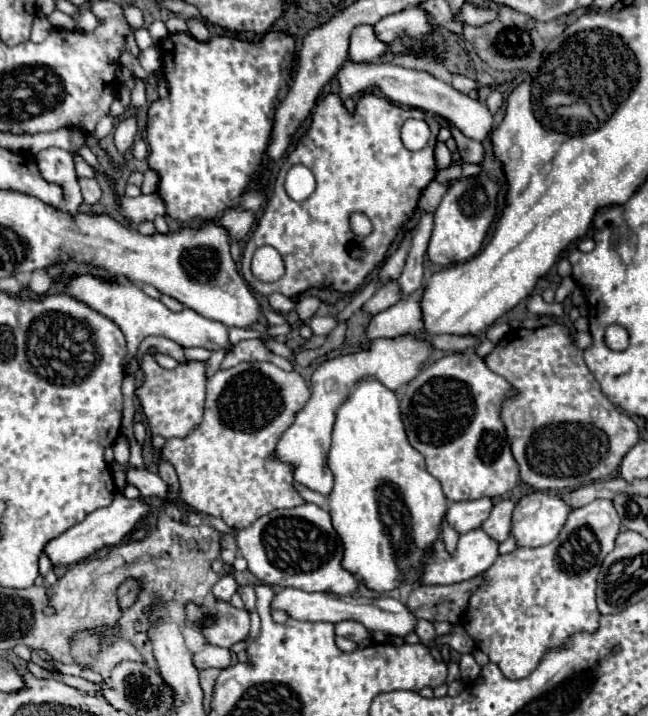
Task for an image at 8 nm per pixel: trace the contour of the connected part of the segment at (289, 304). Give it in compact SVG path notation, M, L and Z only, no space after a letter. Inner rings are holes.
M275 292L275 294L269 296L269 304L271 304L271 308L275 312L281 312L281 314L287 314L287 312L291 312L295 308L295 302L289 296L279 294L279 292Z

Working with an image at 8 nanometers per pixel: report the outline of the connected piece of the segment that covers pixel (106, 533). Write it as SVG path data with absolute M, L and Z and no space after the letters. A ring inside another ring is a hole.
M117 492L113 498L111 506L99 508L97 512L89 514L81 524L69 528L65 534L61 534L59 538L53 538L47 546L45 546L45 554L51 558L53 566L69 566L69 564L77 564L77 560L85 560L89 558L95 550L103 548L103 546L117 546L125 536L129 536L141 522L145 522L149 518L149 504L145 504L141 498L129 500L125 494Z

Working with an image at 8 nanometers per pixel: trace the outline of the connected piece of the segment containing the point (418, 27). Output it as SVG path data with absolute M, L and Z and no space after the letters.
M411 6L403 12L385 16L375 24L377 38L385 44L391 44L395 38L409 36L411 40L423 40L433 32L431 16L419 6Z

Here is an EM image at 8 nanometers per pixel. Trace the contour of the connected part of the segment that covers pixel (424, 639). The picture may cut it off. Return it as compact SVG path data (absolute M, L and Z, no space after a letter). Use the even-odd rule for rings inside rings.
M419 620L419 622L417 622L417 630L415 630L415 634L419 636L421 644L425 644L427 648L429 648L431 642L435 640L435 628L433 628L433 624L427 622L427 620Z

